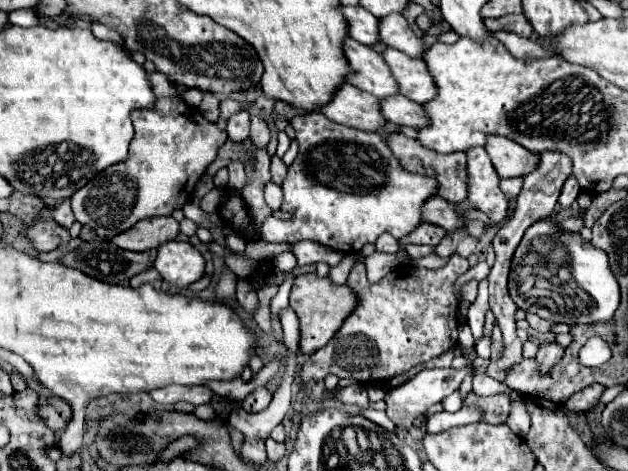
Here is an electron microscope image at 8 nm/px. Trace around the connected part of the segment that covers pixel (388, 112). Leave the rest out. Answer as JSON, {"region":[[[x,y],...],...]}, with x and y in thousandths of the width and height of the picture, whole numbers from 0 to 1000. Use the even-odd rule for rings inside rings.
{"region":[[[642,202],[607,210],[607,236],[613,253],[629,265],[648,265],[658,274],[674,274],[677,265],[683,265],[683,248],[677,248],[677,231]]]}

